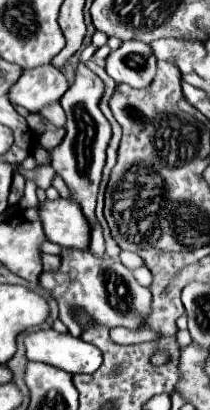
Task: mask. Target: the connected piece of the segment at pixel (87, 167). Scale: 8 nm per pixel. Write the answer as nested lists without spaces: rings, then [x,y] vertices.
[[[79,63],[73,85],[61,97],[61,107],[67,117],[65,119],[65,137],[49,153],[51,167],[55,169],[57,175],[63,177],[67,189],[71,193],[71,199],[81,205],[83,215],[85,215],[87,223],[91,225],[91,229],[97,223],[95,201],[97,201],[97,191],[99,191],[99,183],[101,183],[101,171],[105,165],[105,149],[107,149],[107,141],[111,137],[111,127],[97,107],[101,93],[103,93],[101,79],[95,73],[91,73],[83,63]]]

